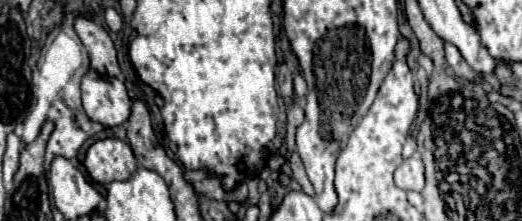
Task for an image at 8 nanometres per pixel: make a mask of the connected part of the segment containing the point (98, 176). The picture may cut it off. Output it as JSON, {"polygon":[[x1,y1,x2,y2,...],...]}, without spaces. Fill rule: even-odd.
{"polygon":[[105,138,95,142,87,150,85,168,99,184,127,180,137,170,131,146,119,138]]}

